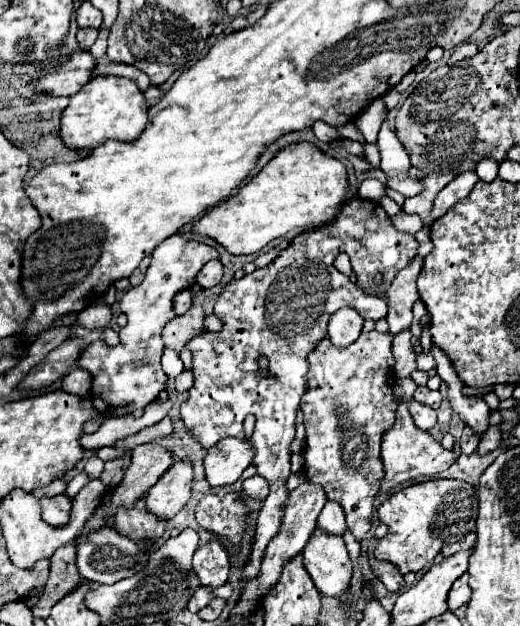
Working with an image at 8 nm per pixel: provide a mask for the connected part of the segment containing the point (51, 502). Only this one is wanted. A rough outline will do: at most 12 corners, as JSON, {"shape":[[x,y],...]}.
{"shape":[[61,493],[39,497],[41,517],[49,525],[65,525],[71,501]]}

